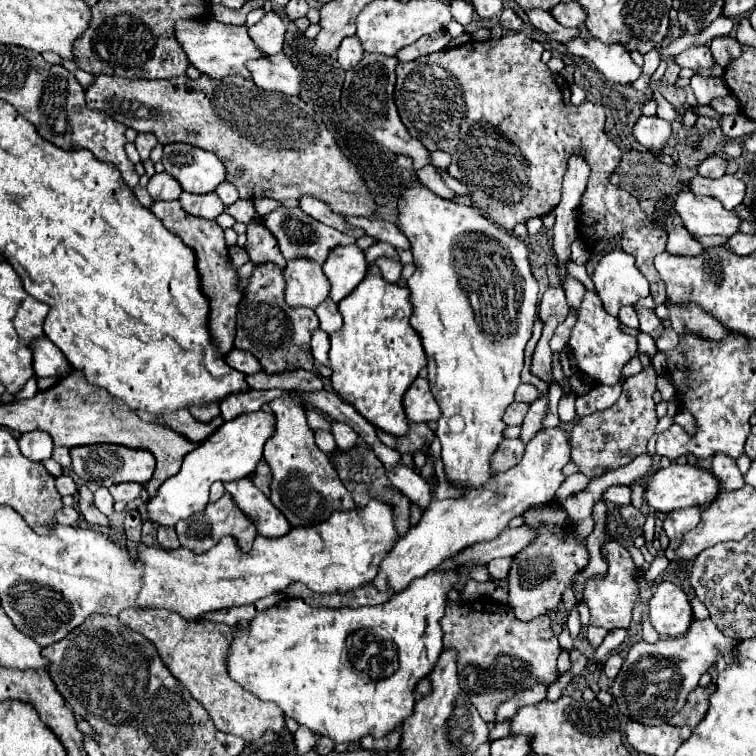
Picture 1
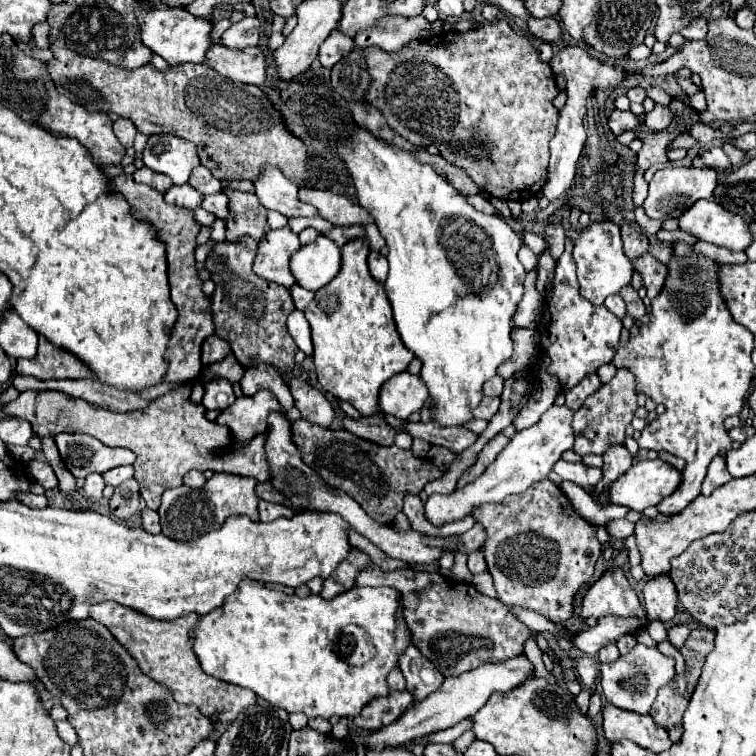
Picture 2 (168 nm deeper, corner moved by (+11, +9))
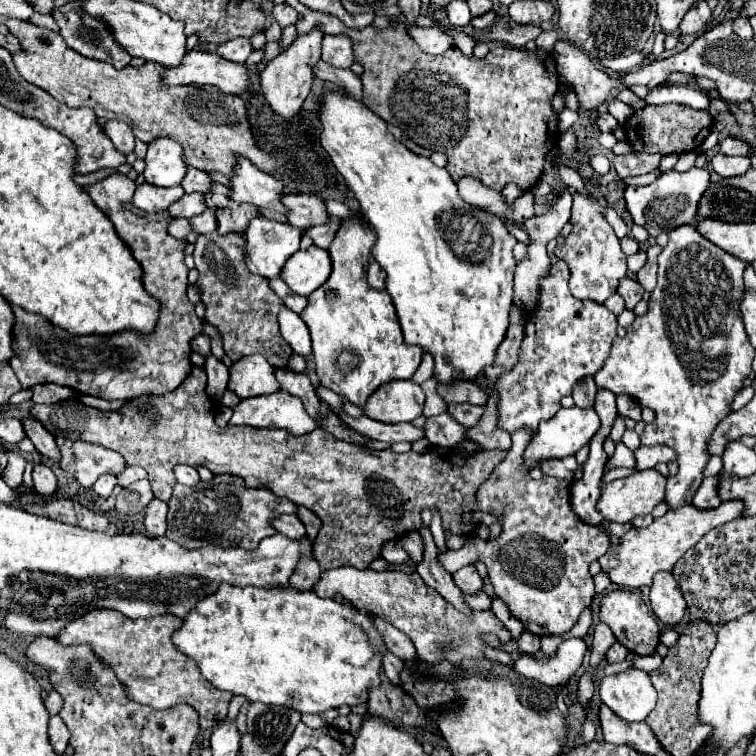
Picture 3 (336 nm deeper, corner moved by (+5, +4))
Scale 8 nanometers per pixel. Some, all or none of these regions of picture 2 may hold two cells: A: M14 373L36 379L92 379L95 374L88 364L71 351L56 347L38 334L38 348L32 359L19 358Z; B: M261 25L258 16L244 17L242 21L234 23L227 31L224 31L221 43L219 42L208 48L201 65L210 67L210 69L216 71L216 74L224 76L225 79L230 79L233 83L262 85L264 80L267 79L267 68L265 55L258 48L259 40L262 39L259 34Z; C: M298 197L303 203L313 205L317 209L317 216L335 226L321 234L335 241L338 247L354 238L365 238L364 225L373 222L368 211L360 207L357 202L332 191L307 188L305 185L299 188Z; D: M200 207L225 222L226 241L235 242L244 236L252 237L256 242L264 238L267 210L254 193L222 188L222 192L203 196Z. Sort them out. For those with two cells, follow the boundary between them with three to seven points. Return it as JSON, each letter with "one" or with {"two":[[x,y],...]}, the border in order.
{"A":"one","B":{"two":[[220,44],[232,49],[257,46]]},"C":{"two":[[363,226],[361,224],[348,224],[335,227]]},"D":{"two":[[220,192],[227,199],[228,211],[223,220]]}}

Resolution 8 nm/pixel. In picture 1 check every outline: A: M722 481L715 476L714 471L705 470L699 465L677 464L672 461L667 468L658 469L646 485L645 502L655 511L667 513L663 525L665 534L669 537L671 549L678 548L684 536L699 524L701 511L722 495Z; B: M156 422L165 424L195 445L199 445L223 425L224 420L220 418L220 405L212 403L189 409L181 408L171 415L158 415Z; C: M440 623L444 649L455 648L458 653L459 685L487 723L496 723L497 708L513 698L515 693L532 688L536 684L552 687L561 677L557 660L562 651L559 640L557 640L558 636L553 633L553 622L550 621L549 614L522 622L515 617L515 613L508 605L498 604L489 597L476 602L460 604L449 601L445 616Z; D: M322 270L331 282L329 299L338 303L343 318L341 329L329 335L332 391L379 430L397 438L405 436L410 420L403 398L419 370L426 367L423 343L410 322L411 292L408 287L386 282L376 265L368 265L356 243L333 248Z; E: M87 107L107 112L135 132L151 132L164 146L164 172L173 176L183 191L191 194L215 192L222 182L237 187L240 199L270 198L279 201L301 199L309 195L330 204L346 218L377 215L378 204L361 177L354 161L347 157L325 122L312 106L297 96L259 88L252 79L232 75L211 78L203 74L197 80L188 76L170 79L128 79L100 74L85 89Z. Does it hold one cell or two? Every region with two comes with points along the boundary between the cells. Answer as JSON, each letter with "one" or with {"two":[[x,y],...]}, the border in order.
{"A":{"two":[[701,509],[691,506],[673,509],[667,513]]},"B":{"two":[[189,409],[201,421],[207,422],[217,415],[219,416]]},"C":"one","D":{"two":[[370,265],[355,289],[337,302]]},"E":{"two":[[164,147],[168,143],[182,142],[207,149],[224,166],[226,180]]}}

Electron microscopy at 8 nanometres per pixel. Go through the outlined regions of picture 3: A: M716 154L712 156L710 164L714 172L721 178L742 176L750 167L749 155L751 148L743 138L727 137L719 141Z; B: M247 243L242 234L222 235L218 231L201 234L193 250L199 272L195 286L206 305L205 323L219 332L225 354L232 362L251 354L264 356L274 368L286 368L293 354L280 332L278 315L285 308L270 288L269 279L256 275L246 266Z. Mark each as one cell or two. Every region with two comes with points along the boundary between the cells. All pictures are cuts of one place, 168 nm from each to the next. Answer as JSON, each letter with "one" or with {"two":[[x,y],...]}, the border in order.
{"A":{"two":[[716,149],[727,155],[748,156]]},"B":"one"}

